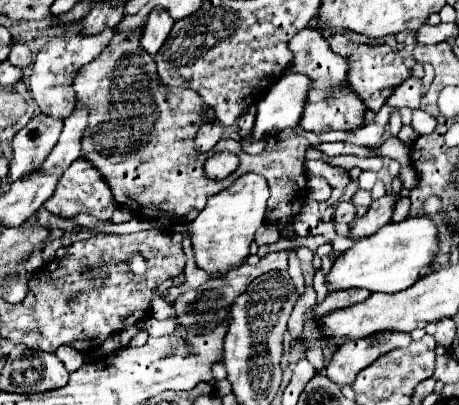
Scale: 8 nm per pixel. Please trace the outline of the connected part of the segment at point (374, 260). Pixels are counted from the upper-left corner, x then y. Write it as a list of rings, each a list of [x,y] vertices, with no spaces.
[[[408,217],[400,223],[388,223],[374,235],[356,241],[344,251],[326,275],[326,287],[330,293],[346,289],[368,289],[376,293],[396,293],[408,289],[416,279],[428,273],[428,265],[438,249],[436,223],[428,217]]]

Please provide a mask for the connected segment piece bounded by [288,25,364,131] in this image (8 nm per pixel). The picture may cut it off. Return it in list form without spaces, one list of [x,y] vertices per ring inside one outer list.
[[[306,25],[292,37],[290,49],[294,53],[294,61],[288,71],[298,71],[312,79],[312,89],[308,95],[308,105],[304,107],[304,117],[300,119],[300,127],[306,131],[350,131],[360,127],[364,105],[360,105],[356,93],[348,93],[348,87],[344,85],[344,73],[348,71],[348,65],[342,57],[328,49],[328,43],[320,35],[320,31],[312,25]]]

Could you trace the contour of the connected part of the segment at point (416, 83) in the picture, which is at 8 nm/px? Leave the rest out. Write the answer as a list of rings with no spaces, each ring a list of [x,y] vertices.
[[[408,77],[386,99],[386,105],[390,105],[390,107],[410,107],[410,109],[416,109],[420,105],[420,97],[422,97],[422,81],[416,79],[416,77]]]

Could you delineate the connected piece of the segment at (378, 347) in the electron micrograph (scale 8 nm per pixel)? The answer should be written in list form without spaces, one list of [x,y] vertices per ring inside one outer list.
[[[380,331],[362,339],[346,339],[326,365],[326,375],[338,385],[352,385],[356,375],[378,357],[408,347],[412,337],[400,331]]]

